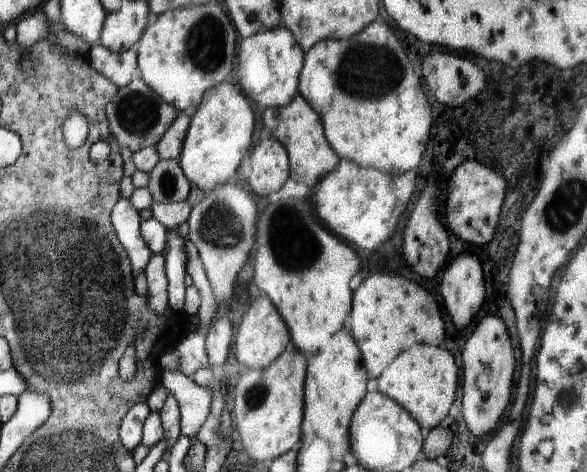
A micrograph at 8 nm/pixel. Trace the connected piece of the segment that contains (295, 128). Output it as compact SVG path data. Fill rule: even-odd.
M298 93L283 107L266 108L262 114L264 134L272 136L284 146L289 158L289 176L306 184L312 191L319 180L334 170L341 158L334 152L324 134L320 115Z

